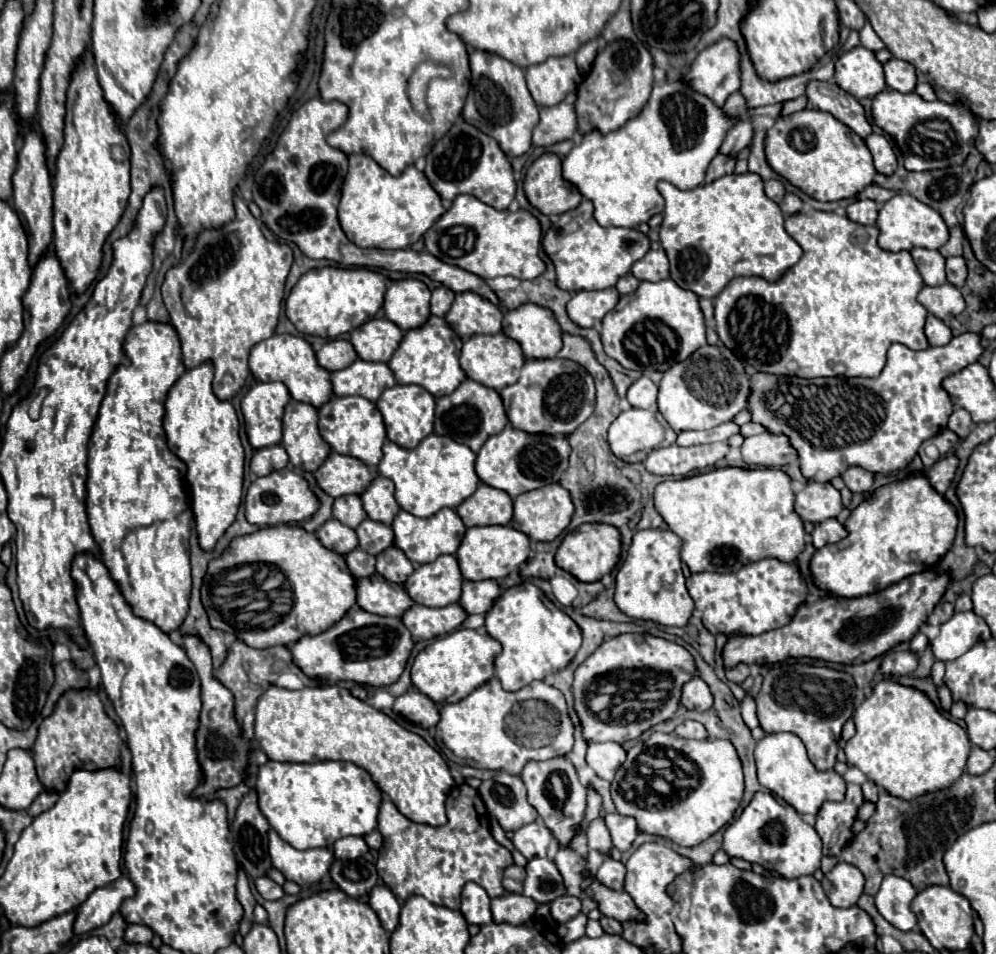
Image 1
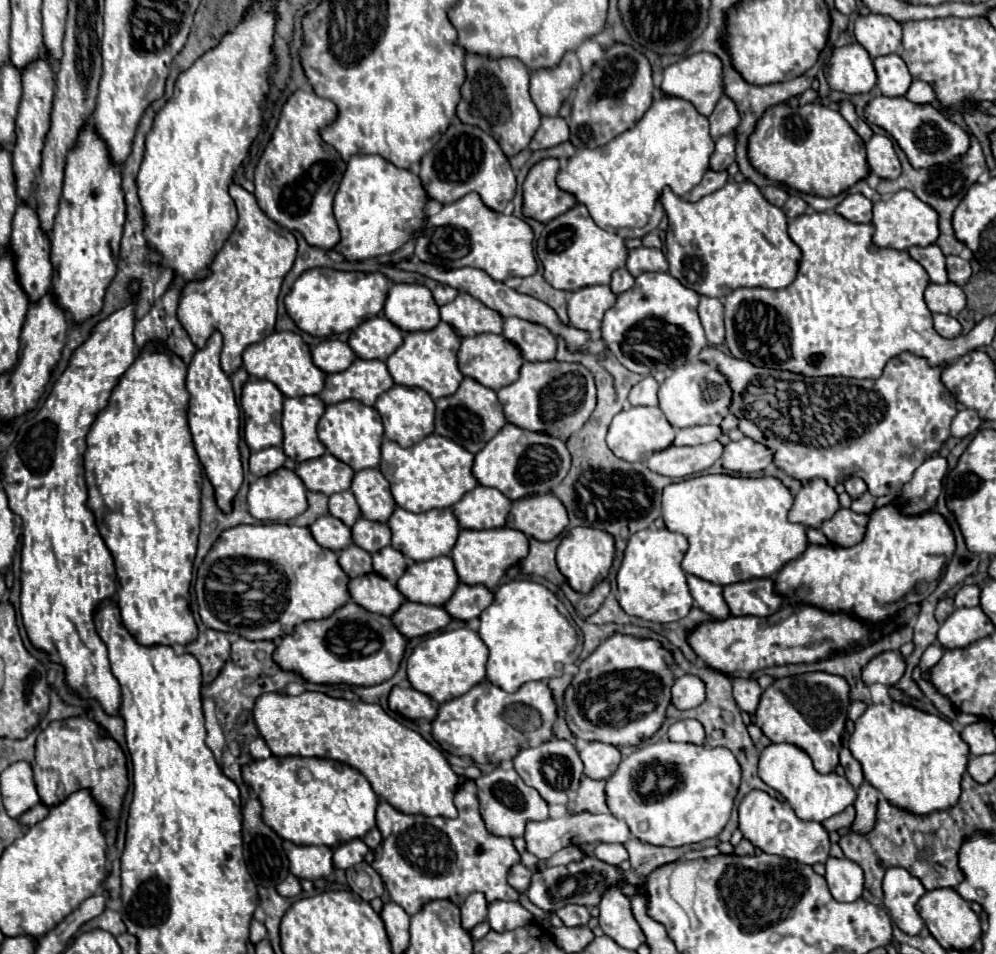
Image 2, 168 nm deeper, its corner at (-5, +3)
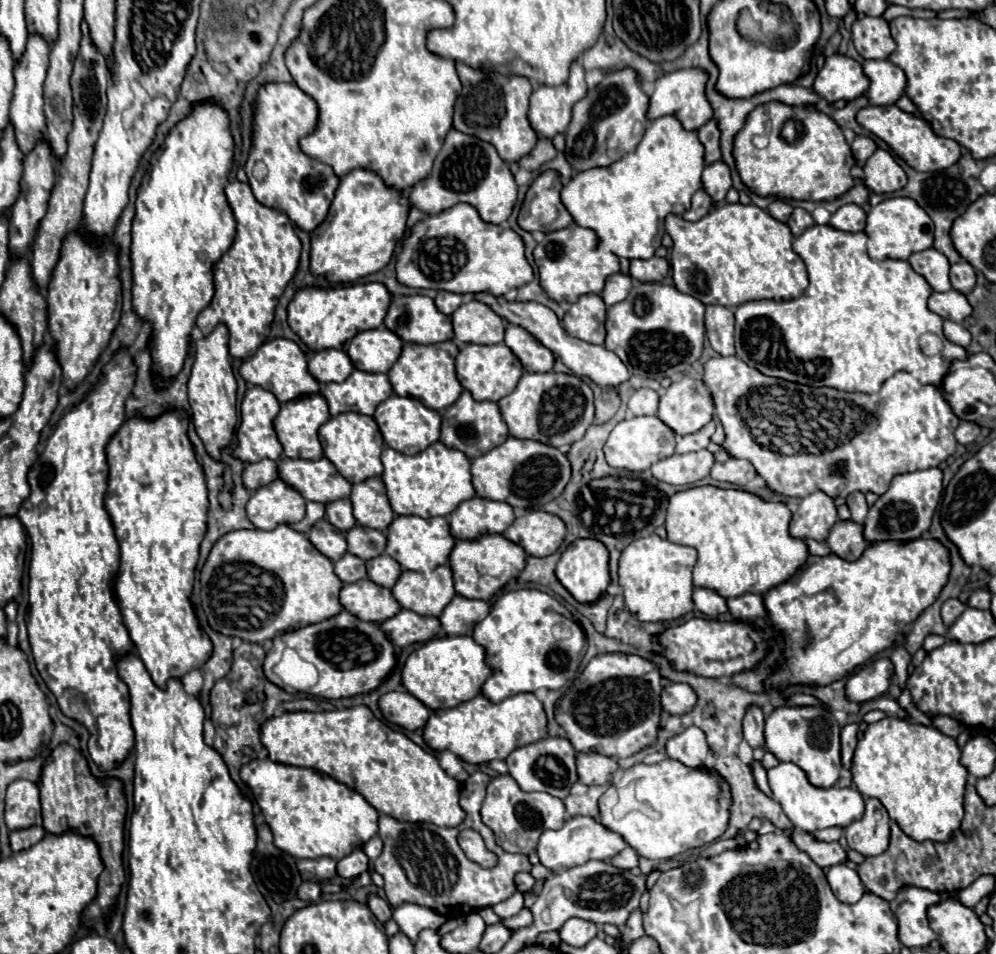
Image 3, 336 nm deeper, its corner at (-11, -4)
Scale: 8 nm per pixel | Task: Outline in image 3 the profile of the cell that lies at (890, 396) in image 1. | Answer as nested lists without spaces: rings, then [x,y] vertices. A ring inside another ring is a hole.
[[[734,355],[708,359],[702,381],[712,395],[716,415],[724,427],[726,439],[722,449],[730,457],[750,461],[756,475],[778,495],[800,499],[816,491],[824,491],[832,499],[848,497],[852,491],[882,495],[888,491],[894,475],[938,467],[956,451],[954,431],[960,419],[952,413],[946,399],[940,397],[938,387],[922,385],[904,371],[888,377],[876,395],[844,393],[830,387],[808,387],[766,377]]]

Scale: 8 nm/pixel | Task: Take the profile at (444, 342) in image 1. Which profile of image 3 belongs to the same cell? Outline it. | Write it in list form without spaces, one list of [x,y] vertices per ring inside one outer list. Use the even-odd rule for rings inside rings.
[[[452,341],[420,345],[420,343],[404,343],[400,359],[388,371],[388,379],[396,395],[414,397],[426,407],[440,411],[450,407],[462,393],[462,385],[456,379],[454,359],[458,355],[458,347]]]

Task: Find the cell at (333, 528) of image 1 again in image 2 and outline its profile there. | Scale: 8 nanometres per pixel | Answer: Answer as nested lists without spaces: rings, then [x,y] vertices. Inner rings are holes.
[[[326,514],[320,516],[312,526],[310,532],[314,536],[314,540],[334,552],[340,552],[342,548],[352,544],[352,536],[350,536],[350,528],[346,524],[342,524],[342,520]]]

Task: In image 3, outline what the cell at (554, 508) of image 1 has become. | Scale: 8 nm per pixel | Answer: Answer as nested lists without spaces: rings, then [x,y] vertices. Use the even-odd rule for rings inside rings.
[[[528,511],[526,515],[514,519],[502,535],[526,549],[532,557],[548,557],[560,547],[566,535],[566,525],[560,517],[546,511]]]

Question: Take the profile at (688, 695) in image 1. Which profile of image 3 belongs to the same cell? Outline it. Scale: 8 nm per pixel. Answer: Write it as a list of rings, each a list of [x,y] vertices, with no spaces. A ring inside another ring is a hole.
[[[672,683],[662,687],[660,703],[662,703],[662,709],[670,715],[684,715],[694,707],[696,693],[692,691],[692,687],[684,683]]]

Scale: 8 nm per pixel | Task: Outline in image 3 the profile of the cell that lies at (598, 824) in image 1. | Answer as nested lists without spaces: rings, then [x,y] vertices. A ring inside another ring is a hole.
[[[626,847],[612,859],[612,865],[620,867],[620,869],[634,869],[634,867],[638,867],[638,853],[632,847]]]

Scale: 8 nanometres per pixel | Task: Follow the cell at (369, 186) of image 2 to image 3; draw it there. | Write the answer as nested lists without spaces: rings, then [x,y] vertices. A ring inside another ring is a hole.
[[[354,169],[346,177],[342,177],[326,219],[310,233],[310,273],[322,275],[334,283],[352,283],[360,277],[384,269],[394,255],[396,241],[406,231],[406,217],[410,205],[400,205],[398,197],[400,193],[386,187],[374,171]]]

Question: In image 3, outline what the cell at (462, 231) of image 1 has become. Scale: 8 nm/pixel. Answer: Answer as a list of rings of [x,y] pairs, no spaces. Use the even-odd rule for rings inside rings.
[[[468,203],[418,221],[396,257],[396,281],[416,289],[444,289],[452,293],[490,293],[500,297],[534,279],[524,257],[524,243],[510,227],[484,223]]]

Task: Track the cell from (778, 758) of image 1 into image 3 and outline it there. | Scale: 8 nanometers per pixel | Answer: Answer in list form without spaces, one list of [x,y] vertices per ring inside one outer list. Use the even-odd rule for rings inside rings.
[[[780,763],[778,767],[768,771],[768,783],[774,793],[774,799],[780,803],[784,815],[792,821],[792,825],[800,831],[816,831],[826,827],[848,827],[864,815],[864,799],[856,789],[818,789],[808,783],[806,773],[794,763]]]

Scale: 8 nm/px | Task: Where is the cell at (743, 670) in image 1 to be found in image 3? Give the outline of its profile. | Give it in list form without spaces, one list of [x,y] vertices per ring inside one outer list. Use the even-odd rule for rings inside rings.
[[[750,707],[744,717],[744,739],[750,747],[764,747],[764,715],[758,707]]]

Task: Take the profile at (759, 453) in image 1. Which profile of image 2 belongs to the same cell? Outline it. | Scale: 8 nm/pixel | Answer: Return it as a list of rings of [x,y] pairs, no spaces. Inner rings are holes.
[[[742,438],[738,442],[730,442],[724,446],[724,468],[730,472],[754,474],[768,468],[774,462],[774,452],[766,448],[766,444],[758,444],[756,440]]]

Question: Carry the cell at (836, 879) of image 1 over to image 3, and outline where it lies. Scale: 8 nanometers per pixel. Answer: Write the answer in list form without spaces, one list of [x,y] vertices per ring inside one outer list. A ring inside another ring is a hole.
[[[832,865],[826,871],[826,879],[834,891],[834,895],[842,903],[856,903],[864,895],[864,885],[854,869],[848,865]]]

